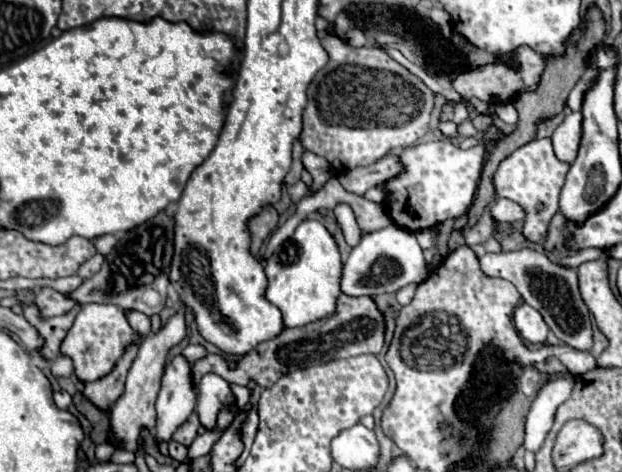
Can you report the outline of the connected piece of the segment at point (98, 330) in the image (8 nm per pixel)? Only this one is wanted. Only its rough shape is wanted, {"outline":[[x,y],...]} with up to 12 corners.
{"outline":[[87,304],[61,344],[83,384],[141,336],[119,306]]}

